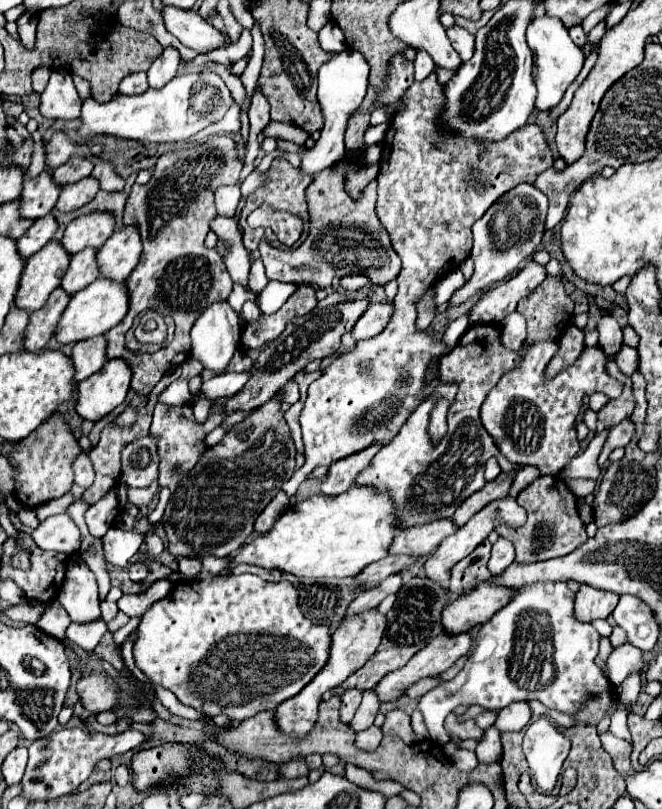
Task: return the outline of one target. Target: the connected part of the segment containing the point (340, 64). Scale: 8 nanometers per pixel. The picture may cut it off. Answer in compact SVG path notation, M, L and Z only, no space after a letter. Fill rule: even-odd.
M342 50L332 60L322 64L318 72L318 102L324 112L324 128L320 138L314 142L314 146L306 146L306 144L298 146L298 154L302 160L300 172L304 172L306 176L316 178L322 170L330 168L346 154L346 146L344 146L346 122L348 122L348 116L362 104L366 96L368 74L370 74L368 62L360 52L352 52L352 50Z

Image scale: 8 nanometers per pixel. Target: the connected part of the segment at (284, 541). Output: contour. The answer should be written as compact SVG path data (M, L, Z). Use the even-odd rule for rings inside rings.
M352 484L350 490L340 496L310 496L290 506L268 534L242 546L230 566L246 562L290 572L300 578L356 576L368 564L388 556L390 544L400 530L400 518L394 510L390 492L380 492L370 484Z

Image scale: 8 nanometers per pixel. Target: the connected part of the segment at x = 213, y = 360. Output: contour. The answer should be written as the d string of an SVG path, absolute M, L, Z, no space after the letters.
M214 302L212 306L208 306L198 320L192 326L192 352L190 356L196 358L204 368L222 374L226 370L226 366L230 364L234 352L240 346L240 322L238 322L238 314L230 308L228 302Z

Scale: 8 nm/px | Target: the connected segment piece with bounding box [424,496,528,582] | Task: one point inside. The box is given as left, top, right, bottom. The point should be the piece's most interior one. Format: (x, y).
(505, 511)

